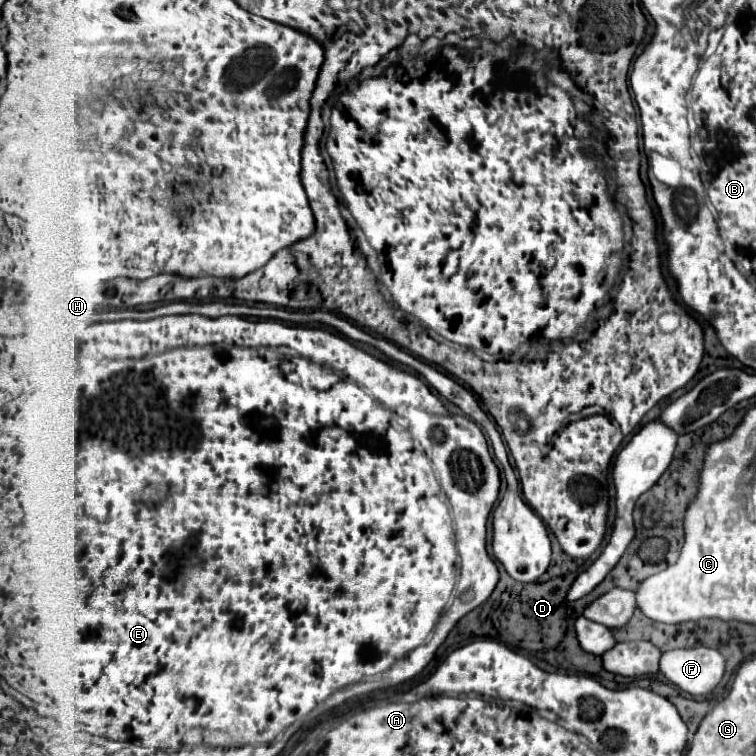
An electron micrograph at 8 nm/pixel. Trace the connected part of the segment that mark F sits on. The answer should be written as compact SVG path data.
M711 647L671 649L659 657L659 673L663 673L681 691L703 697L709 695L725 673L725 659Z

